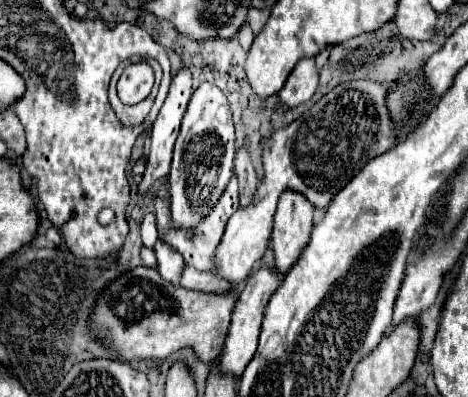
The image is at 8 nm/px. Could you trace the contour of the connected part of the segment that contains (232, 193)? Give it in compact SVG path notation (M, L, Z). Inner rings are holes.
M232 176L230 186L226 188L226 192L222 194L220 202L214 206L214 210L210 212L210 216L204 218L204 222L194 228L194 232L190 230L176 230L170 218L170 196L168 196L168 186L164 186L160 190L160 196L156 196L156 218L158 218L158 234L162 240L166 240L168 244L172 244L184 258L184 262L188 266L194 266L196 270L214 270L214 256L216 256L216 248L222 240L224 234L224 226L228 222L228 218L236 212L238 208L238 188L236 188L236 176Z

